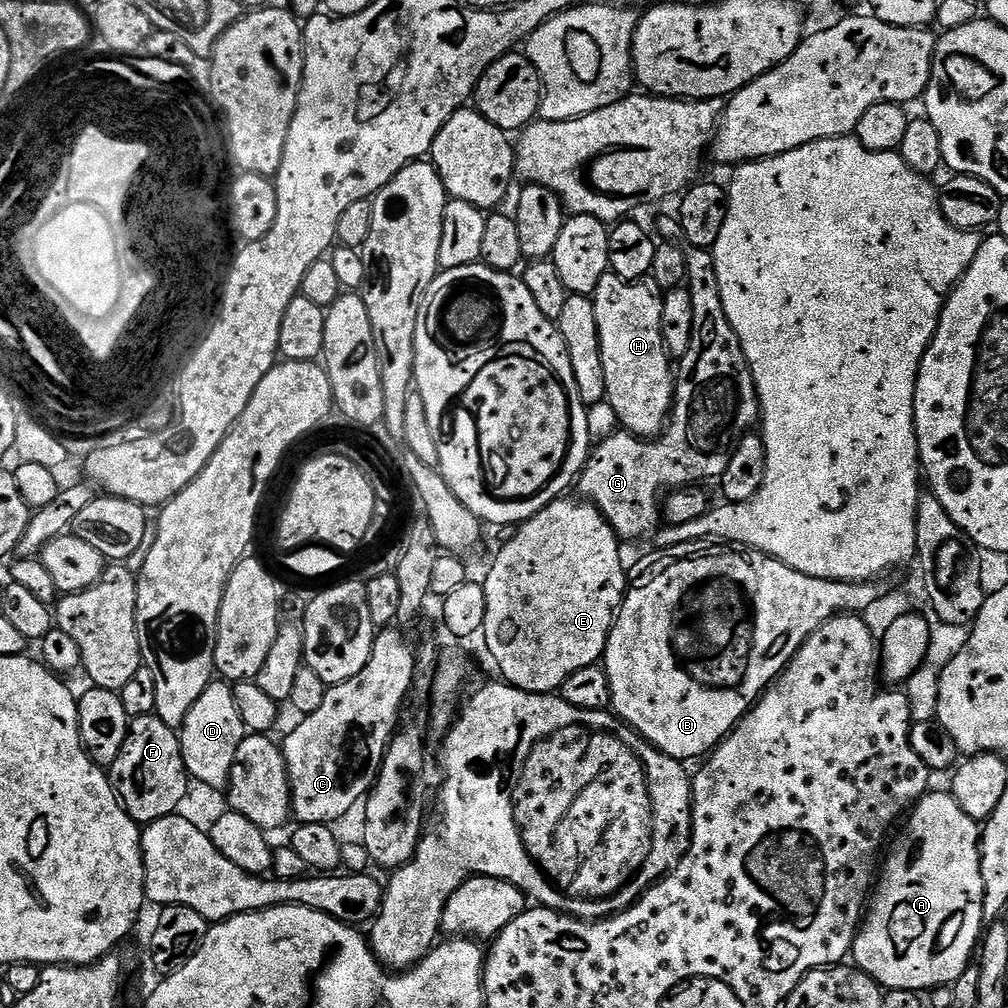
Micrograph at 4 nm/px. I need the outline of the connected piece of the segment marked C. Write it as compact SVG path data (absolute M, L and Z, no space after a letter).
M389 626L383 630L377 631L376 641L370 650L370 662L366 662L366 666L362 666L362 670L358 674L354 674L354 678L350 678L341 684L333 684L328 688L326 698L322 698L322 706L318 706L318 710L307 713L303 717L304 721L289 734L285 740L282 740L282 751L284 753L284 761L286 762L286 770L288 771L288 781L290 782L290 795L292 798L292 816L299 821L300 824L327 824L335 825L335 820L340 820L352 807L359 805L361 801L371 792L373 784L376 783L376 776L380 772L380 767L384 761L384 751L388 749L388 744L392 740L392 733L396 731L398 723L401 721L400 707L404 704L404 699L408 696L408 691L413 691L414 681L416 678L416 648L408 645L408 640L400 632L395 632L395 627Z

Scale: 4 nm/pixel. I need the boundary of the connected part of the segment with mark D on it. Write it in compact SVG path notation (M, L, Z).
M220 678L213 679L206 690L202 690L202 698L190 706L190 714L186 714L184 726L179 729L178 735L184 769L189 777L217 790L227 789L234 754L238 754L238 746L242 746L246 735L242 714L238 714L238 702L234 702L232 684Z

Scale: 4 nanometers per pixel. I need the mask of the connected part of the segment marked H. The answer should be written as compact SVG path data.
M605 274L598 282L594 299L602 346L602 370L606 370L606 403L612 407L614 414L618 414L619 427L623 431L637 438L659 437L667 425L674 399L674 368L662 338L660 319L664 297L661 289L648 278L630 281L623 280L621 276Z

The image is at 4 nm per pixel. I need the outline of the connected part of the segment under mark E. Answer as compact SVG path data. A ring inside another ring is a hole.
M561 498L553 504L548 504L538 514L525 520L523 524L515 529L516 532L500 548L496 561L491 561L489 577L483 584L486 590L486 622L482 629L482 641L488 647L496 668L501 672L503 683L511 684L513 688L520 688L524 692L543 692L545 694L555 693L574 674L574 670L582 670L586 666L597 663L604 655L604 647L608 645L608 635L612 629L612 623L616 620L616 614L620 611L620 603L624 600L624 593L628 590L629 579L626 575L626 564L620 561L620 547L622 541L616 535L616 531L609 526L606 518L593 506L583 499L568 500Z

